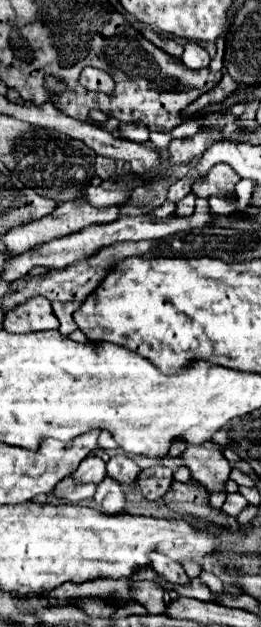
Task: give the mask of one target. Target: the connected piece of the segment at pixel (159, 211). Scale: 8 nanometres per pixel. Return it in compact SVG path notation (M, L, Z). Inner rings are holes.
M167 200L163 205L152 208L148 212L148 215L150 215L150 217L156 217L156 219L165 219L166 217L172 216L175 209L176 204Z

